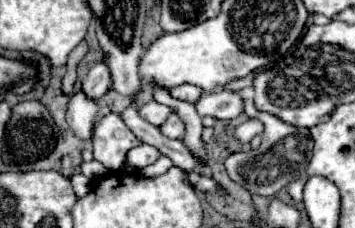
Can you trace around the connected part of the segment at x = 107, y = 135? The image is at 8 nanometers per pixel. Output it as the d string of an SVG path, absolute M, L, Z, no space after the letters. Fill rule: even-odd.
M108 114L94 126L94 160L106 170L120 170L126 162L126 154L140 144L118 114Z

